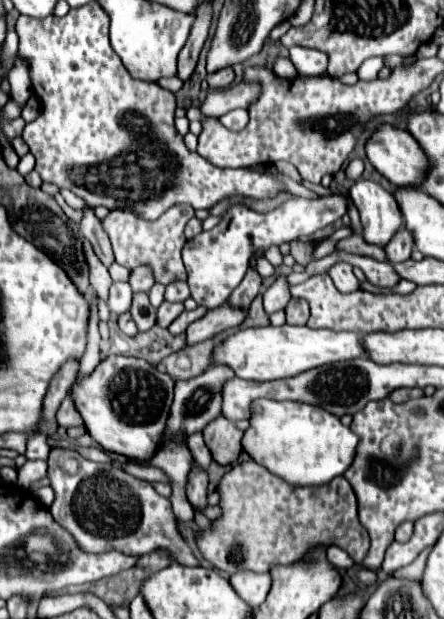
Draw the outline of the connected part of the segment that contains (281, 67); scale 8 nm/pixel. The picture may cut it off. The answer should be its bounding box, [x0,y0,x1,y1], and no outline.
[274,56,296,80]

